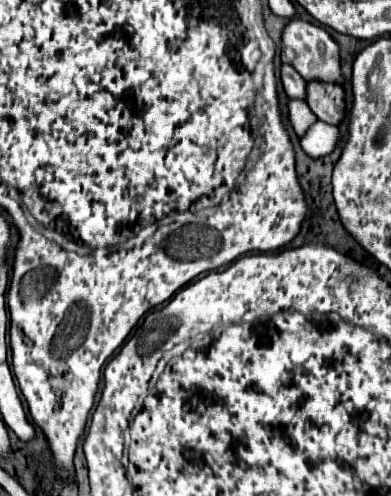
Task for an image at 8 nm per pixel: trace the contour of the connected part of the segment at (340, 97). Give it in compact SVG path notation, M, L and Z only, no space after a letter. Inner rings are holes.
M307 83L307 105L319 121L339 125L345 119L345 91L335 83Z

